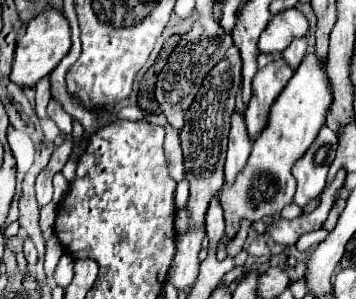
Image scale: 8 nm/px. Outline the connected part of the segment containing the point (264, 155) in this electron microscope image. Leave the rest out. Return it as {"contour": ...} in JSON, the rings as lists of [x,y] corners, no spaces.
{"contour":[[[308,53],[294,77],[284,87],[282,95],[276,99],[270,111],[270,119],[266,129],[254,141],[254,149],[246,167],[238,173],[234,185],[224,185],[220,191],[220,203],[224,207],[226,217],[226,235],[218,247],[218,259],[224,259],[224,245],[230,241],[234,231],[240,227],[240,219],[258,221],[264,217],[278,215],[286,205],[294,201],[296,179],[292,179],[292,165],[304,157],[304,151],[314,143],[320,127],[326,123],[326,113],[332,105],[330,83],[326,75],[326,67],[316,53]]]}

